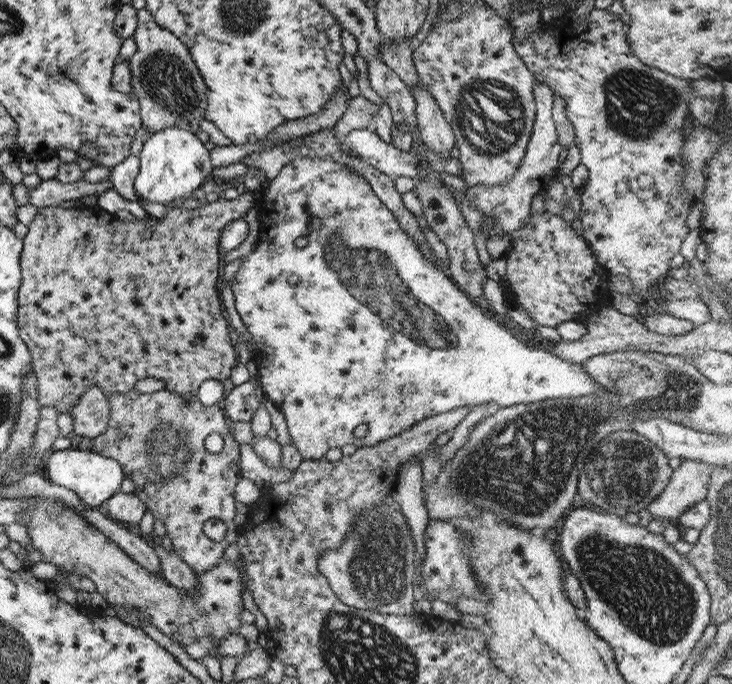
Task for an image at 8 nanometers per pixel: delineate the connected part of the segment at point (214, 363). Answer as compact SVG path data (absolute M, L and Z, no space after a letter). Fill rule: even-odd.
M249 193L241 194L233 200L218 198L211 203L202 204L194 209L186 209L179 205L169 205L167 215L163 219L155 219L146 215L143 219L137 217L134 221L121 221L116 216L92 206L73 206L64 209L60 206L48 206L37 210L27 226L23 236L22 249L19 255L20 287L18 288L17 327L20 339L30 352L33 372L37 377L37 400L44 406L55 407L60 413L69 413L78 398L89 386L96 386L102 393L118 392L123 394L132 390L137 380L141 378L156 378L165 382L165 389L180 395L194 394L201 382L213 379L223 382L231 374L233 364L236 364L235 352L227 332L225 318L219 309L217 299L217 276L219 276L219 231L233 220L243 218L245 212L252 206L253 198Z

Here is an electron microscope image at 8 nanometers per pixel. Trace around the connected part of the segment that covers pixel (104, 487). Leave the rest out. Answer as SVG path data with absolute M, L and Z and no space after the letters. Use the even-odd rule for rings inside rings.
M83 448L49 452L44 457L41 473L51 483L61 485L67 490L73 490L78 498L91 508L97 507L117 492L124 478L124 472L116 460L111 457L105 458L91 450L83 450Z

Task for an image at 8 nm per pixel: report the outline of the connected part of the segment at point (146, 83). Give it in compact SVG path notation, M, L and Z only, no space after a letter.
M142 7L136 10L136 27L132 38L137 50L129 58L129 71L131 71L131 89L136 97L140 113L140 127L150 133L159 132L169 127L181 127L190 122L192 125L204 118L207 99L205 86L198 69L194 66L187 46L168 30L163 30L155 21L151 13Z

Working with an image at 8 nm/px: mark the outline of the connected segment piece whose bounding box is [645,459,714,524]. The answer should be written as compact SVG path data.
M683 459L681 464L672 470L669 482L661 491L661 494L657 495L657 498L652 500L645 509L651 517L659 516L665 524L676 523L678 514L681 514L686 508L706 498L706 488L710 481L710 471L713 469L714 467L712 467L708 461Z

